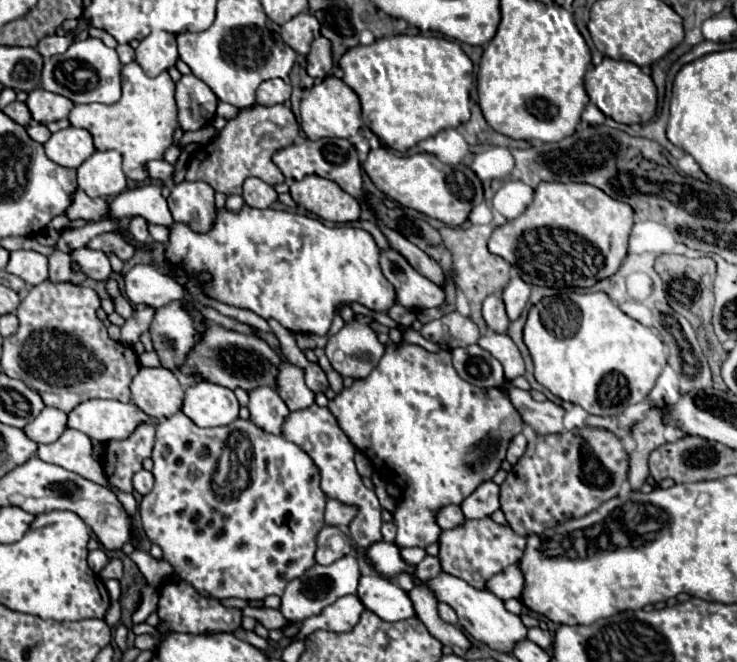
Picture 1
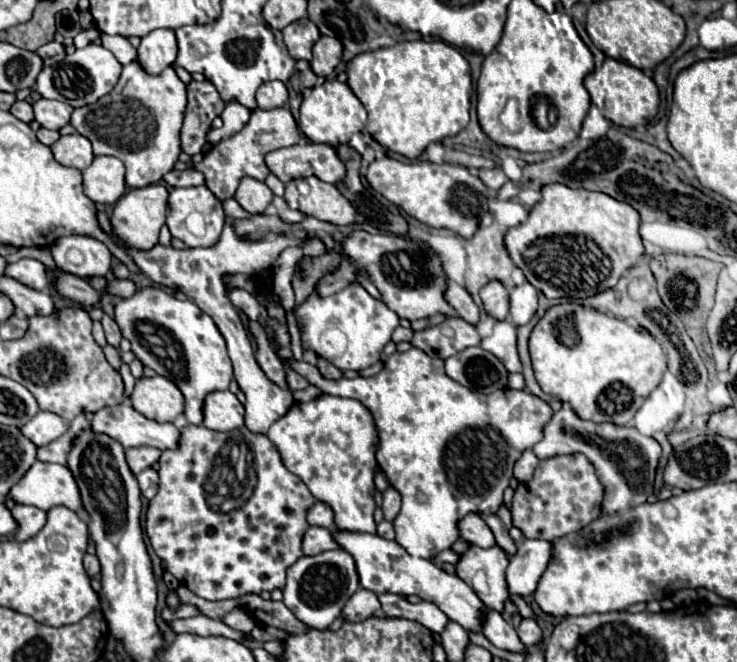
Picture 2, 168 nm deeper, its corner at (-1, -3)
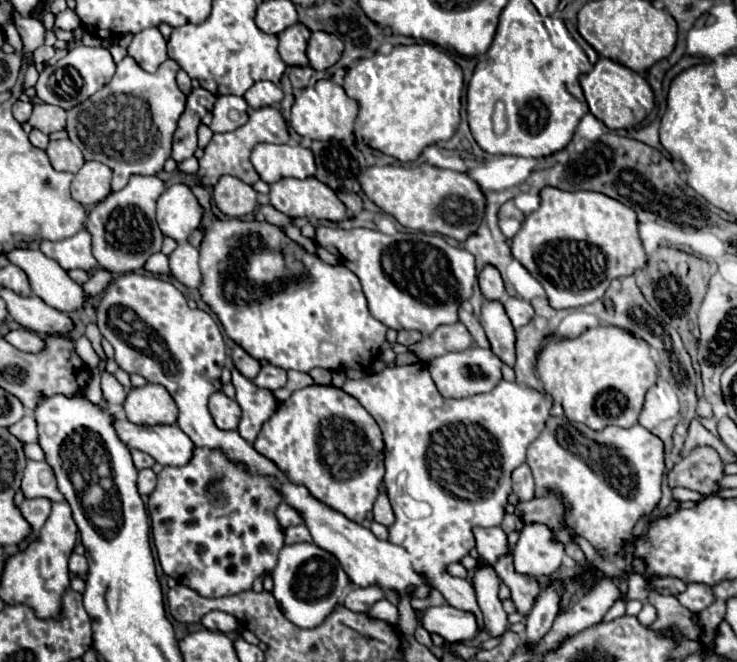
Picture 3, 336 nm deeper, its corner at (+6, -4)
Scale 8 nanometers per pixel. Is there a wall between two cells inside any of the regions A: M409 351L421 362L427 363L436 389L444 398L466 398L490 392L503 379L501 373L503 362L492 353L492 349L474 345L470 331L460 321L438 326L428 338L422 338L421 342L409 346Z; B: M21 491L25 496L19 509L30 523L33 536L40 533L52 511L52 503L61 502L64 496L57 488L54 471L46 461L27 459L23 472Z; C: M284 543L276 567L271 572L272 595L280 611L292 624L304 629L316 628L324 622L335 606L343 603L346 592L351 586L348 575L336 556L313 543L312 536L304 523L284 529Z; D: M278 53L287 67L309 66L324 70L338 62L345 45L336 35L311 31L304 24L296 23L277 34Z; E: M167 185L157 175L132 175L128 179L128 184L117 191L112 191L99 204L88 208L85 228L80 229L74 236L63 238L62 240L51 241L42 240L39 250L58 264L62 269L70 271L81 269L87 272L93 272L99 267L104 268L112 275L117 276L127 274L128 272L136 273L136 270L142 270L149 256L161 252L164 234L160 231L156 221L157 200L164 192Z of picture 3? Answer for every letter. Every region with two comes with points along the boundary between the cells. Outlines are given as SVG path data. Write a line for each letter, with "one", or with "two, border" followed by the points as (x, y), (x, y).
A: two, border (474, 345), (460, 351), (447, 351), (427, 363)
B: two, border (25, 498), (43, 497), (53, 502)
C: two, border (312, 543), (310, 541), (300, 541), (285, 545)
D: two, border (312, 31), (305, 49), (309, 64)
E: two, border (85, 228), (91, 239), (91, 254), (99, 266)

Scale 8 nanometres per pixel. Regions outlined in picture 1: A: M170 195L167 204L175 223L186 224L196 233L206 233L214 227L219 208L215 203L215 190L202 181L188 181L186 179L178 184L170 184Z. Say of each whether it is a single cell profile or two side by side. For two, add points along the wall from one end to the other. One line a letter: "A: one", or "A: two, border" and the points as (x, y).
A: one

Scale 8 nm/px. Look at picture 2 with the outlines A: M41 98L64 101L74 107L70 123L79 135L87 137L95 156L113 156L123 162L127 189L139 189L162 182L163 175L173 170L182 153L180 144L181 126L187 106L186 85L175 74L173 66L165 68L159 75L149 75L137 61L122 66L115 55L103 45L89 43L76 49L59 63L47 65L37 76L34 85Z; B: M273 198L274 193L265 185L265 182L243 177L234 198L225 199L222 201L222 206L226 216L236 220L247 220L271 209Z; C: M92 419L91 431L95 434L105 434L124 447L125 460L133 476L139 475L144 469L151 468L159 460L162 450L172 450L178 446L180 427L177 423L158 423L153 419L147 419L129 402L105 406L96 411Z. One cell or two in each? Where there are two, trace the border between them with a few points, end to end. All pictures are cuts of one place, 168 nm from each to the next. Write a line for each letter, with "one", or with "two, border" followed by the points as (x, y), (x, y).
A: two, border (122, 66), (118, 80), (109, 92), (91, 104), (74, 108)
B: two, border (234, 197), (242, 207), (251, 216)
C: two, border (124, 450), (130, 446), (139, 446), (141, 444), (156, 446), (161, 450)

